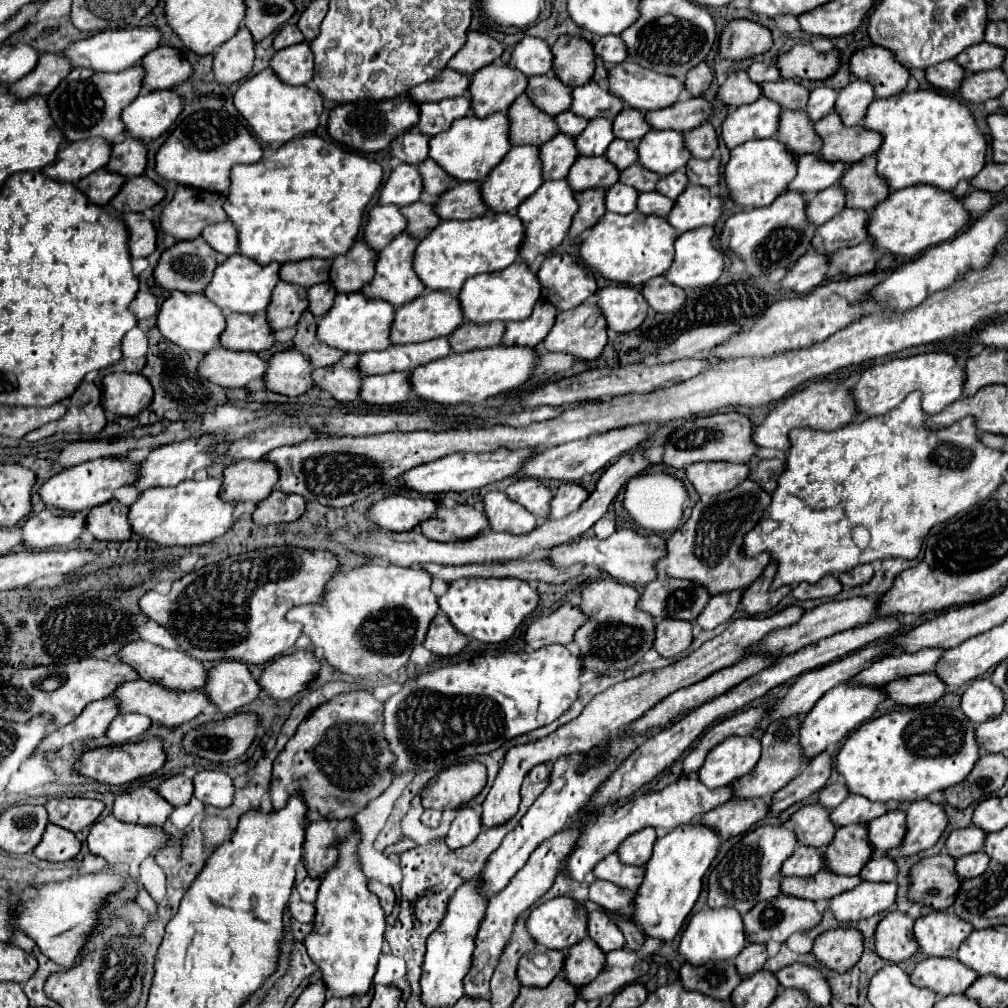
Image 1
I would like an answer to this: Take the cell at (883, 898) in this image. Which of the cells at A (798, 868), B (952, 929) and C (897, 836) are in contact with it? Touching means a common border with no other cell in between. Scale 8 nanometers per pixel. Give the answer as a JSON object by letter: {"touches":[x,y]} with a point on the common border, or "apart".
{"A":"apart","B":"apart","C":"apart"}

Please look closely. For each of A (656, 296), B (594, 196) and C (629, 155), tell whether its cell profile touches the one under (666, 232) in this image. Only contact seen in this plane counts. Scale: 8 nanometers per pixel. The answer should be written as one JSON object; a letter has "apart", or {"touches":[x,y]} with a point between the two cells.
{"A":{"touches":[651,279]},"B":{"touches":[596,223]},"C":"apart"}

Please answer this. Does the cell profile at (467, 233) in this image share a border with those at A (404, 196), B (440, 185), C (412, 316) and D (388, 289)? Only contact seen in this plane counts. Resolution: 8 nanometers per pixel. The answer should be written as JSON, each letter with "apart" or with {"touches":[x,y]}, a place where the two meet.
{"A":"apart","B":"apart","C":{"touches":[443,291]},"D":{"touches":[415,270]}}

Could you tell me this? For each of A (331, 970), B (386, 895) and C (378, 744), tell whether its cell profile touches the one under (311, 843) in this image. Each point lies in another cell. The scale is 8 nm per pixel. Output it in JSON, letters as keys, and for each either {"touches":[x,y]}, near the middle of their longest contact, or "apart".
{"A":{"touches":[337,852]},"B":"apart","C":{"touches":[330,819]}}

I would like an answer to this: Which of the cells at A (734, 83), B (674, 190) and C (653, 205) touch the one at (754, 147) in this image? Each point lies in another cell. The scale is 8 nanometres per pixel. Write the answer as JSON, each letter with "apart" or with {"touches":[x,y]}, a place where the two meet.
{"A":"apart","B":"apart","C":"apart"}

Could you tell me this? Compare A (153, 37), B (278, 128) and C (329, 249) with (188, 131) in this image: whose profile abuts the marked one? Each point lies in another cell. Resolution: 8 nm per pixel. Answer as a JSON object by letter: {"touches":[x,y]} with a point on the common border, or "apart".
{"A":"apart","B":{"touches":[254,134]},"C":{"touches":[236,165]}}

